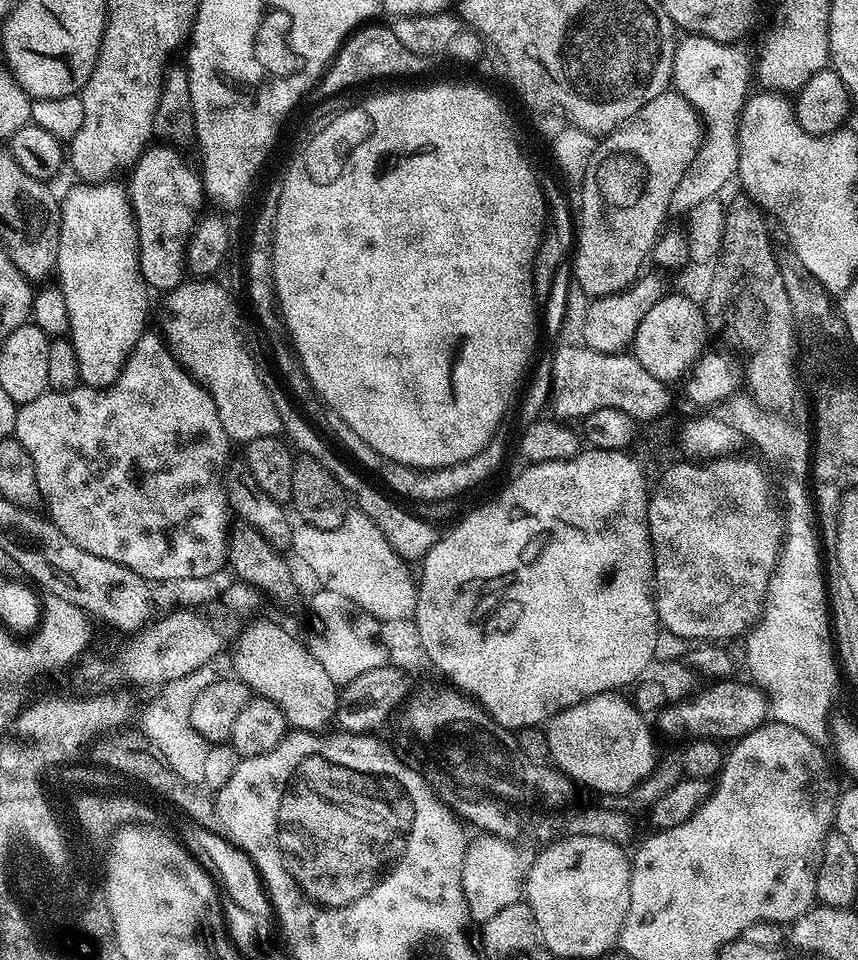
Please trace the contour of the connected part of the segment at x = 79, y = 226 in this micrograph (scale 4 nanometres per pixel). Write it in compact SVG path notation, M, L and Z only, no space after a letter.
M80 182L75 186L77 188L70 189L65 196L62 196L60 205L60 241L58 242L58 262L56 263L56 272L58 277L60 276L58 287L60 287L62 294L66 298L66 310L70 314L68 332L74 350L78 354L80 384L86 388L107 390L119 378L120 372L123 371L130 354L134 350L134 346L138 342L138 338L146 330L147 324L144 323L148 320L148 295L150 295L150 289L144 283L144 276L140 273L140 243L136 233L136 215L132 213L132 202L128 198L127 191L123 187L119 188L116 182L105 182L100 185L89 185Z

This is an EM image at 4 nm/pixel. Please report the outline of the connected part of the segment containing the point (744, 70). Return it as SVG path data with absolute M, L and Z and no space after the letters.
M691 34L677 43L671 83L700 115L702 135L698 154L694 154L694 162L686 166L686 174L682 174L682 182L678 182L672 195L673 213L688 214L698 202L717 199L720 191L731 180L733 183L737 179L740 170L740 115L748 101L748 87L752 80L754 84L754 60L752 62L747 50L739 46L736 42L723 44Z

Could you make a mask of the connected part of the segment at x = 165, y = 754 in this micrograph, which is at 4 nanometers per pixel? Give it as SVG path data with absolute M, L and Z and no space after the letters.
M209 666L194 670L194 674L186 674L186 678L178 678L174 682L163 685L159 689L157 702L149 708L149 714L145 716L145 726L147 727L147 743L162 757L165 764L171 767L175 774L203 785L206 771L206 750L209 741L198 732L192 725L192 707L208 686L218 678L215 667Z

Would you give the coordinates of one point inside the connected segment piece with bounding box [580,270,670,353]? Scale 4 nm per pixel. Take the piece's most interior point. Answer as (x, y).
(611, 322)

